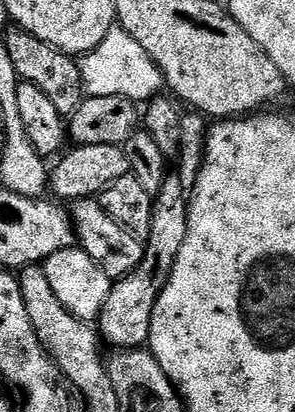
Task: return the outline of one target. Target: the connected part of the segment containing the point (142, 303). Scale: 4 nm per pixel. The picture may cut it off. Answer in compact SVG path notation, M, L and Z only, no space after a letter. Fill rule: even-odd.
M174 173L167 174L164 185L153 196L154 216L150 226L150 236L144 240L145 247L140 265L132 273L125 275L111 286L108 297L102 306L102 312L96 320L96 330L101 342L110 349L127 347L145 348L150 341L150 322L152 309L156 305L162 285L168 281L172 273L172 265L180 253L180 245L184 245L184 237L188 237L188 187Z

